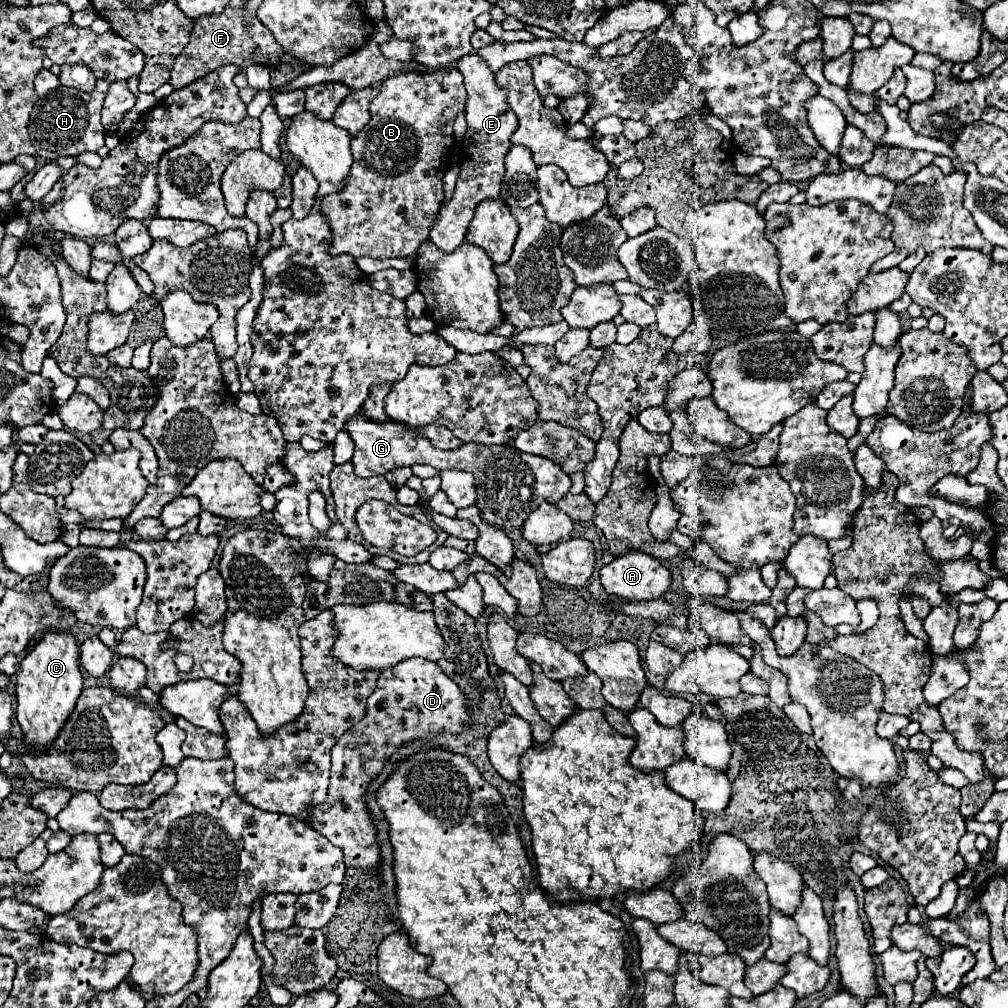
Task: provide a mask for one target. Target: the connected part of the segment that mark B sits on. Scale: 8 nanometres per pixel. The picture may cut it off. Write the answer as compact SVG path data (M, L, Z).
M454 66L434 72L398 72L382 82L380 94L370 104L370 122L358 136L352 136L354 164L344 180L344 188L320 200L320 212L326 216L332 230L332 256L408 258L418 254L418 246L428 238L432 222L444 202L442 176L454 146L452 122L456 114L464 110L464 102L466 88L462 84L462 74Z

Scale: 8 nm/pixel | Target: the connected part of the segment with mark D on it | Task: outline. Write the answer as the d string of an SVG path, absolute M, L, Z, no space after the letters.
M410 658L404 660L402 664L396 664L394 668L388 668L380 674L378 686L368 698L368 708L366 716L362 722L354 724L332 748L332 770L330 770L330 788L328 788L328 798L318 804L308 808L308 822L312 828L316 828L320 834L324 834L332 844L340 846L344 852L344 864L354 870L370 872L376 874L382 866L382 856L380 856L380 844L376 840L376 824L372 814L366 808L366 790L370 782L384 770L386 760L394 754L394 748L400 748L408 742L414 740L426 740L430 736L438 736L442 732L450 734L460 734L462 730L470 728L474 724L472 716L468 714L466 706L466 696L460 690L456 682L452 682L436 662L424 660L424 658Z

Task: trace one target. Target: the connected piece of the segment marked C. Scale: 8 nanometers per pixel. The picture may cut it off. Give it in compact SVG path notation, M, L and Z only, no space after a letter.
M46 632L42 640L24 656L16 676L16 716L24 732L24 740L42 752L54 736L58 736L62 724L66 724L74 704L82 692L80 672L80 648L72 632Z

